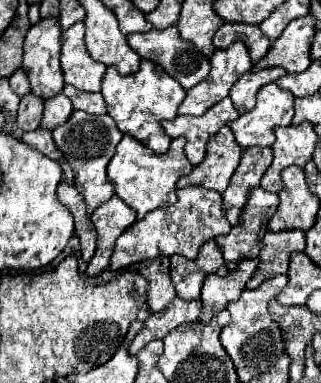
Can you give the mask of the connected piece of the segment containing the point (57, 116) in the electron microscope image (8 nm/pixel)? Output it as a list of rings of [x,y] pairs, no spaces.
[[[57,94],[55,98],[45,100],[45,112],[43,112],[43,120],[41,120],[41,128],[43,130],[55,130],[57,126],[65,124],[69,120],[73,112],[71,100],[63,94]]]

